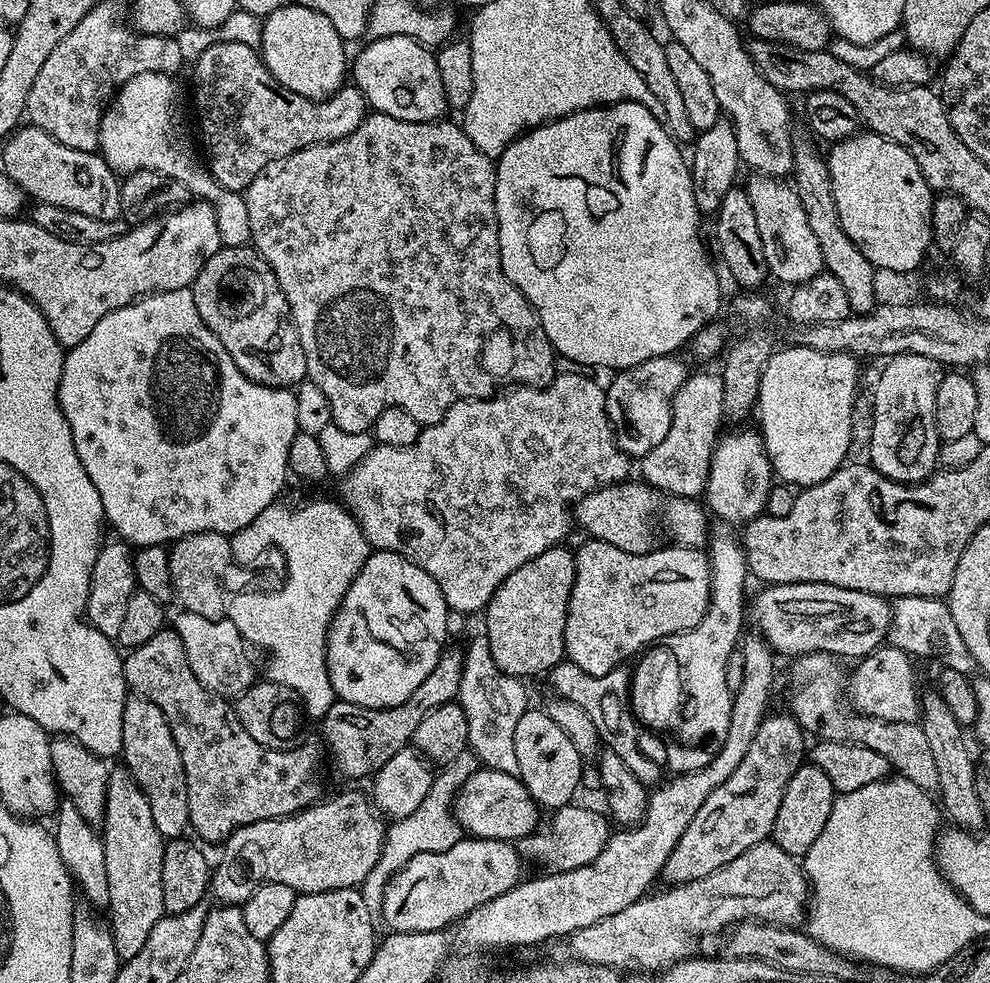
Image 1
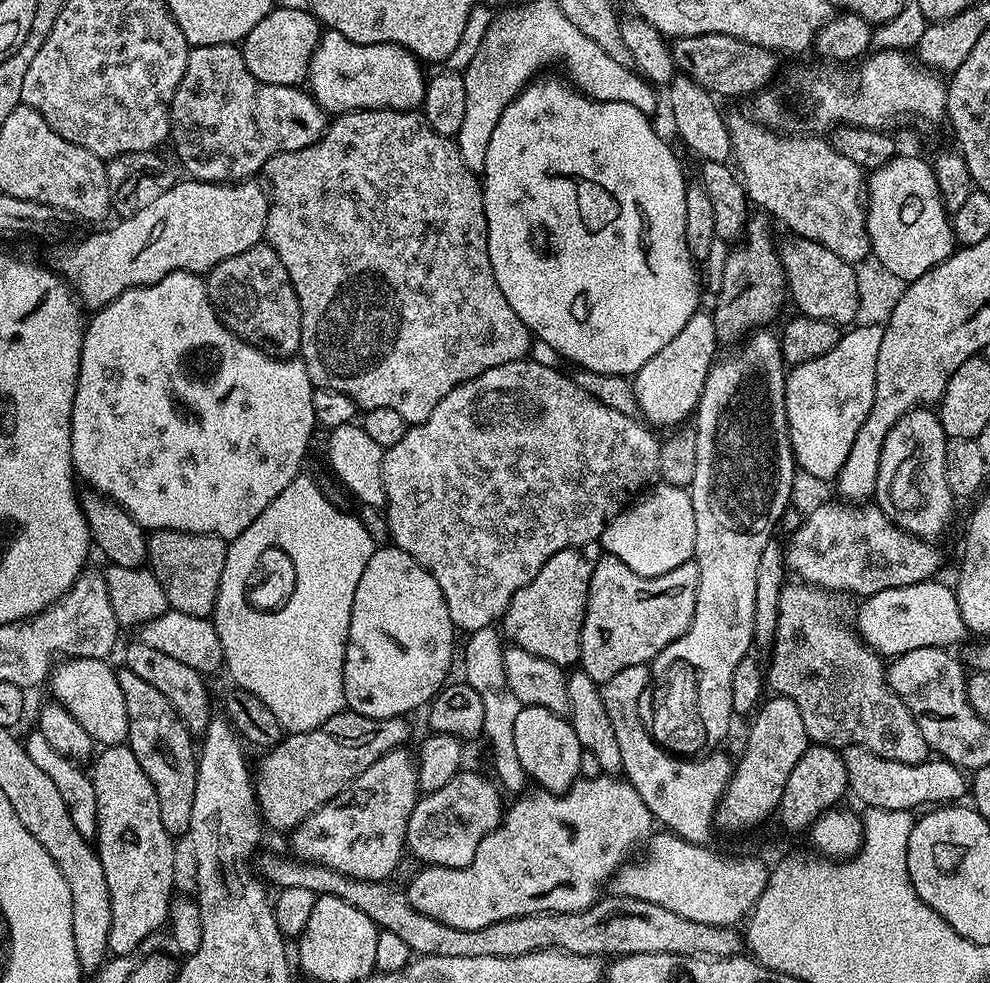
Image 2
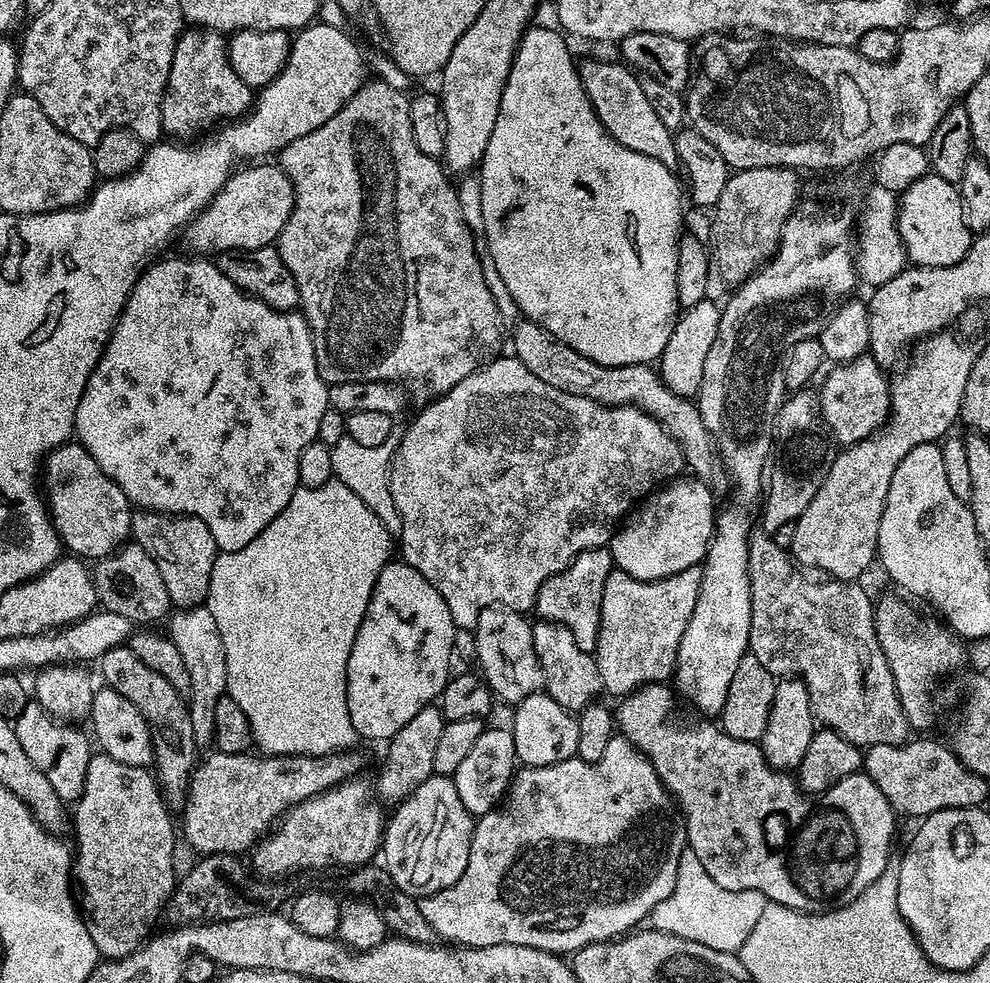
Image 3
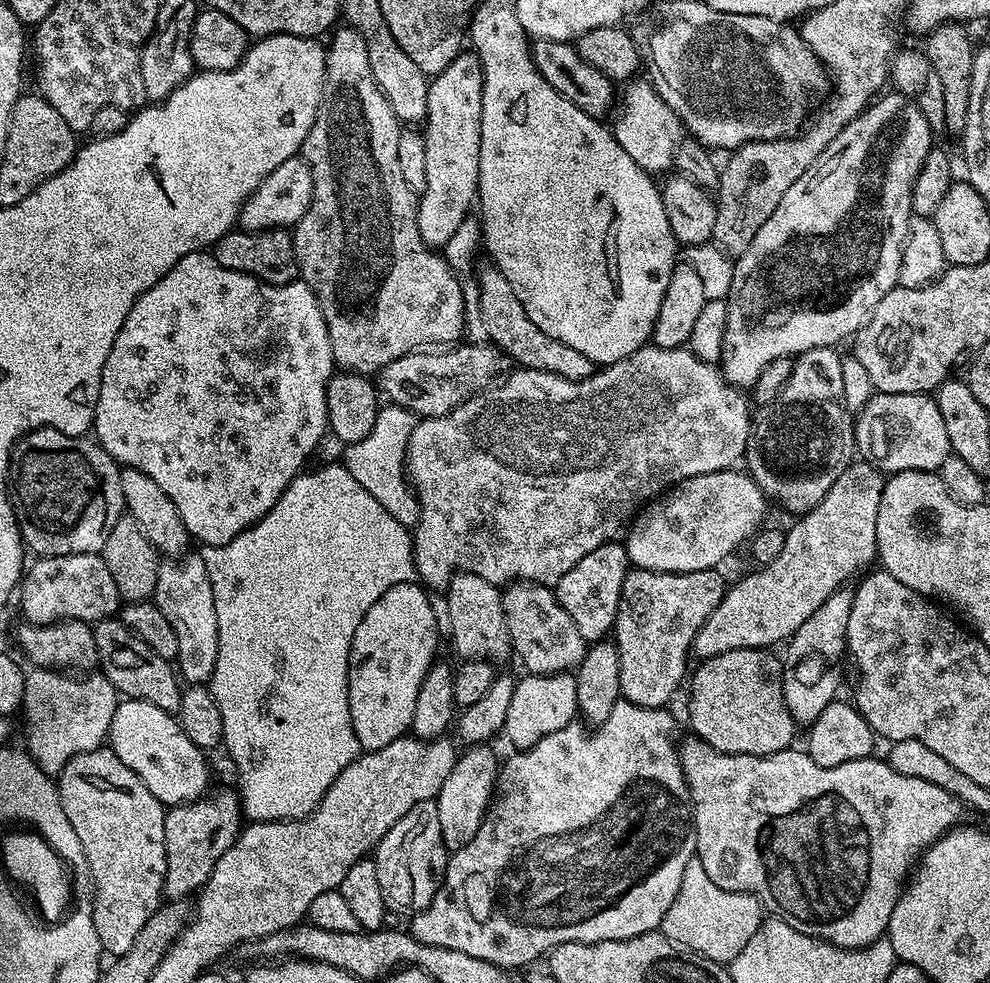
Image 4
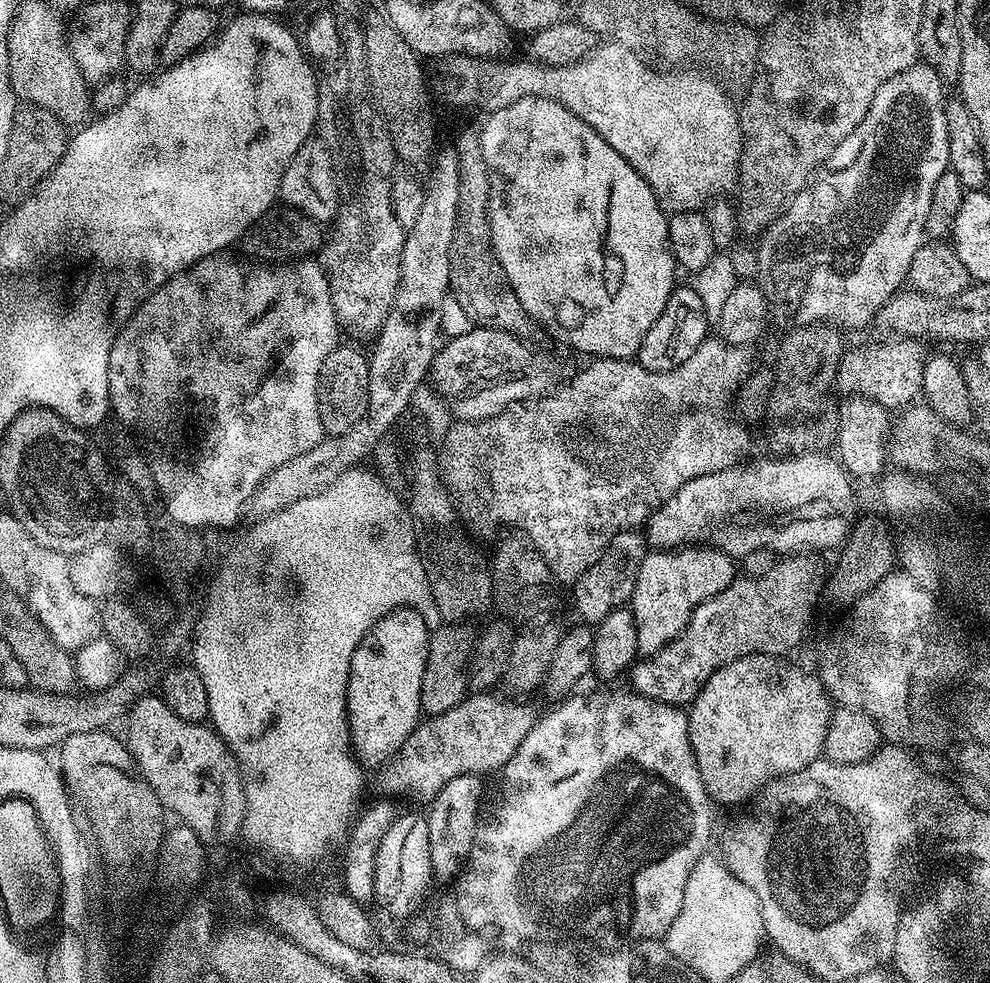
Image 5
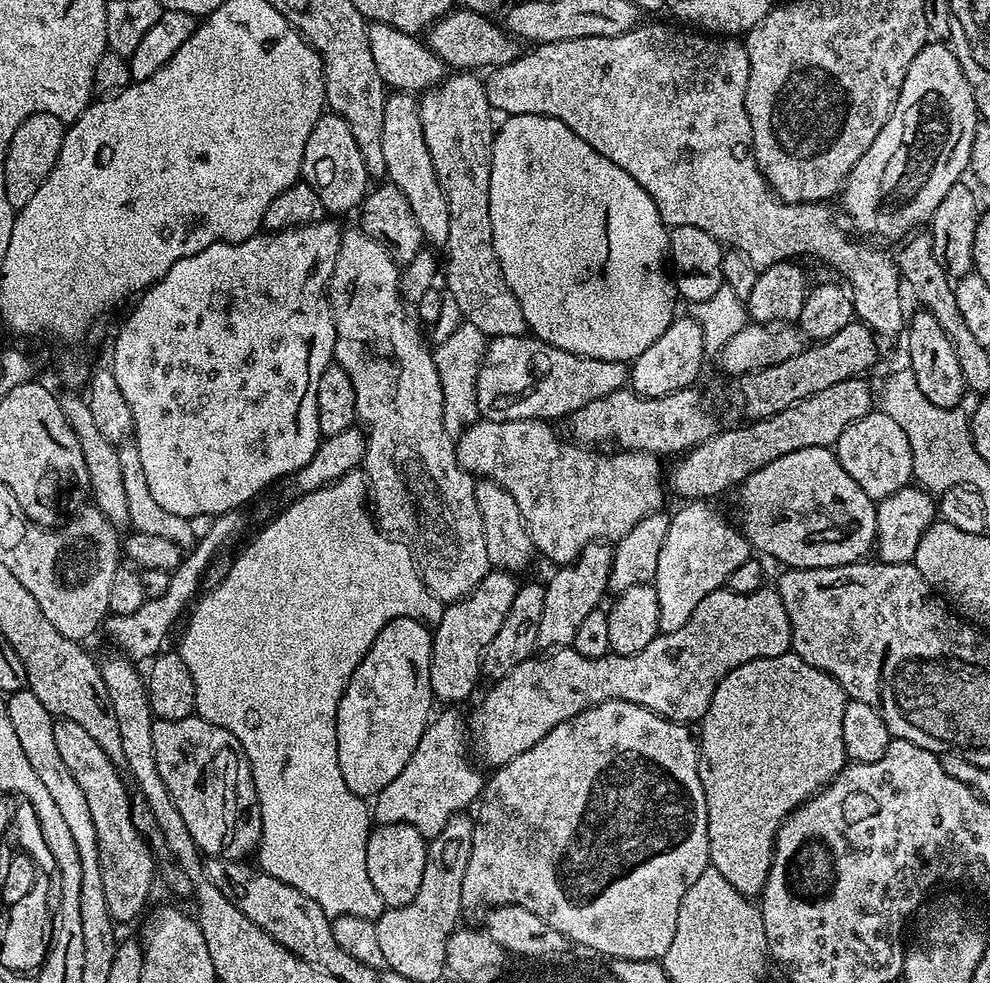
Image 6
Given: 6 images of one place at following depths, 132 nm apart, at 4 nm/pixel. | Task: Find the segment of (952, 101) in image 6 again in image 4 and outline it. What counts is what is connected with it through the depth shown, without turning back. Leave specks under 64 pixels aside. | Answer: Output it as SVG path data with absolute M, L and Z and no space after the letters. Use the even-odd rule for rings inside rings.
M899 94L891 95L881 95L875 102L869 103L860 115L853 118L832 139L830 146L826 146L826 150L820 152L815 165L810 170L806 170L806 174L802 174L802 178L798 178L798 182L794 182L790 190L786 190L786 195L782 198L782 202L778 202L774 214L770 214L770 218L766 218L766 223L762 225L762 230L754 234L754 242L750 242L750 246L746 246L746 250L735 257L732 266L734 282L730 286L730 294L726 301L728 306L726 334L718 361L718 367L729 384L734 384L741 390L751 390L758 382L762 370L766 370L766 366L774 362L774 358L795 357L799 353L815 348L831 348L839 345L839 340L844 340L847 336L848 339L855 337L860 327L870 318L874 306L878 306L878 302L882 302L882 298L886 298L886 294L890 294L890 290L899 285L902 250L908 240L908 226L914 220L912 211L914 178L918 178L918 170L926 154L934 147L932 141L934 133L926 122L922 110L918 110L915 100L909 100L908 97Z

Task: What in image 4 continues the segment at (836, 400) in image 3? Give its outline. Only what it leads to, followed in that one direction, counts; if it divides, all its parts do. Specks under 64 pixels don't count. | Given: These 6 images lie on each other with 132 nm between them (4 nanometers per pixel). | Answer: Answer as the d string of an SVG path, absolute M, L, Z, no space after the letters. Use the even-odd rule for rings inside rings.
M876 392L859 409L854 420L854 434L859 457L885 474L906 470L936 472L942 466L942 462L946 462L952 450L950 438L946 438L946 422L942 422L942 414L938 411L936 399L923 392L914 394Z

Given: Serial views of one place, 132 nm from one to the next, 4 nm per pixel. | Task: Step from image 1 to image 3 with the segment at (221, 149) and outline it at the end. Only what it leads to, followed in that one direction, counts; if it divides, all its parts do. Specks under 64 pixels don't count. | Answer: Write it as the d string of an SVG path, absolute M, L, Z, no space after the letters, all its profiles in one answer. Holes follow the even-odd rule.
M185 27L174 46L174 62L170 62L170 74L160 103L161 129L172 138L192 136L221 122L243 117L253 104L254 90L230 66L225 37L213 28Z

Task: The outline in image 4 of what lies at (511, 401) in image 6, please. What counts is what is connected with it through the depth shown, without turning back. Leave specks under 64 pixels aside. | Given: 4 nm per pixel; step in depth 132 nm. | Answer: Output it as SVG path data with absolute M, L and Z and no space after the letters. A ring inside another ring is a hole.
M464 342L447 350L417 350L408 352L381 368L378 373L378 388L385 397L389 396L387 399L393 405L404 407L417 417L441 416L477 392L483 392L505 371L504 364L506 365L504 353L488 344Z

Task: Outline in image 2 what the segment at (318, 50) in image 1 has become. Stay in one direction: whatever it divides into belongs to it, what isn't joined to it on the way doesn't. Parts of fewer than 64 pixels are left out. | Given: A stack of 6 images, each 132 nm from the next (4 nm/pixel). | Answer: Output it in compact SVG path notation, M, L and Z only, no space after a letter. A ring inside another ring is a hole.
M273 7L272 12L266 14L266 18L262 18L262 22L258 22L258 26L254 26L254 30L250 30L250 34L246 34L246 38L242 42L246 70L250 70L250 74L254 74L254 78L258 78L267 84L277 84L278 86L303 85L307 81L308 64L312 61L312 55L318 46L321 35L322 25L308 8Z

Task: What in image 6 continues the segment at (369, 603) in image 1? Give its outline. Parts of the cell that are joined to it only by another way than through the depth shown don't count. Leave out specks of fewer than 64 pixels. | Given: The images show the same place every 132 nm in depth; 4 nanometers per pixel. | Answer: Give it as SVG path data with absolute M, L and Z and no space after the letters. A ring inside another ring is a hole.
M403 616L382 626L378 638L374 638L370 650L354 670L338 702L336 737L342 778L346 778L346 786L350 786L356 796L375 798L402 774L402 766L410 762L433 715L431 657L429 625Z

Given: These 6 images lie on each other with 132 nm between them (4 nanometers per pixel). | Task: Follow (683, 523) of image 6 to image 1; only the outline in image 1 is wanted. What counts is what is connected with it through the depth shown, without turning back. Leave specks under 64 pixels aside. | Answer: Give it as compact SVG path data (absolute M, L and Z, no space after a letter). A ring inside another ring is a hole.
M591 538L585 541L574 552L576 573L566 614L564 651L567 659L586 670L586 674L610 674L610 670L628 662L624 660L631 661L657 640L675 637L678 632L690 632L694 626L698 626L698 622L702 622L708 602L712 599L712 567L708 564L707 551L668 546L672 548L657 547L639 556L626 550L618 550L618 546L610 546L610 542Z

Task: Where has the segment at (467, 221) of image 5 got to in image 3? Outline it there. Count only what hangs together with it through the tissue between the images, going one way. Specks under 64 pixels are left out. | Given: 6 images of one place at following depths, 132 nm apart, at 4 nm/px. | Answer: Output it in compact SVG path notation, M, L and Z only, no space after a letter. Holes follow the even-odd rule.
M521 319L511 329L512 348L517 360L530 370L546 386L554 386L554 390L562 390L562 394L578 394L578 398L590 398L599 404L611 408L635 406L654 417L662 427L680 443L684 455L684 463L693 468L695 475L705 482L713 482L722 476L720 457L716 454L716 446L712 436L702 422L699 407L691 399L674 394L664 385L659 371L646 364L627 364L626 366L602 366L566 346L558 338L554 338L542 326L533 320Z

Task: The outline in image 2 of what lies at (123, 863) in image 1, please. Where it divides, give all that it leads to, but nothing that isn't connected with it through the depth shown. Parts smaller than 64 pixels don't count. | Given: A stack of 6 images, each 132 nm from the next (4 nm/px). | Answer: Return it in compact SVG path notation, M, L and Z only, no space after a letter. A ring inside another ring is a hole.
M127 743L101 747L91 761L90 775L98 797L94 847L106 873L106 886L110 886L108 951L112 956L132 956L139 944L168 923L168 907L174 899L172 883L176 880L174 840L162 826L158 794L154 794L146 770L138 766L138 758Z

